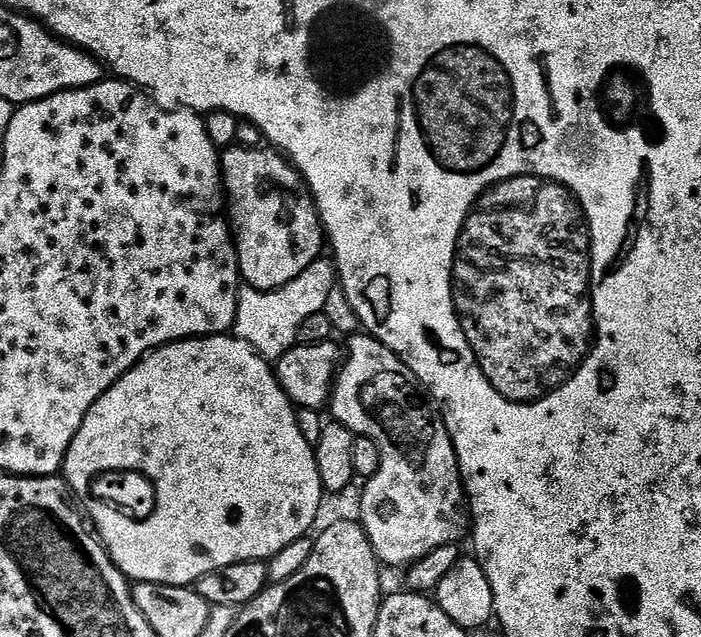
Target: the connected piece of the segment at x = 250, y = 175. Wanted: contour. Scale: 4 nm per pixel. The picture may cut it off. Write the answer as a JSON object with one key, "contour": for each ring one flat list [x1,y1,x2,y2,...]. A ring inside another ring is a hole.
{"contour":[[225,147,220,170,226,193,226,215,236,242,243,283,258,291,274,291,302,274,326,248,324,226,304,177,271,147]]}

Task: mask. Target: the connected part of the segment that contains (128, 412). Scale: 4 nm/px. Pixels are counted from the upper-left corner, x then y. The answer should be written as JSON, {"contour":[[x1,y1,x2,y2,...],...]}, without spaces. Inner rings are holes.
{"contour":[[235,334,177,340,174,344,166,344,163,348,148,353,113,388,106,390,106,394,102,394,102,398,98,398,94,406,90,406,78,434,74,434,74,442,70,442,62,476,67,480,77,501,82,502,83,511,90,517,94,528,96,523,95,531,100,543,108,551,108,556,129,581,187,588,195,585,196,581,206,574,210,574,210,570,222,570,222,566,234,566,234,562,268,562,296,539,307,537,312,532,312,523,320,512,320,503,326,499,326,493,322,478,318,474,313,441,304,437,296,413,297,409,277,380,273,365,261,356,254,346,240,340],[103,476,109,488,100,489,100,479]]}

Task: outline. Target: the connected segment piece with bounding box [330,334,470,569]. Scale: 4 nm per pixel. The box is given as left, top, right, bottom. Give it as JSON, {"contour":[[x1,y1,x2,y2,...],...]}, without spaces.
{"contour":[[367,334,349,335,346,342,346,355,343,357,339,366,339,371,335,375,335,381,331,388,330,413,331,419,336,420,339,424,344,424,355,436,365,436,373,440,380,448,380,469,378,474,367,477,364,488,364,497,360,500,359,519,364,525,366,534,370,538,372,548,376,551,376,559,381,565,388,566,393,564,394,567,403,569,405,566,411,566,426,558,430,550,438,550,438,546,447,544,460,544,461,541,469,535,470,532,470,513,464,495,464,481,460,478,460,464,456,461,456,451,452,445,450,434,444,425,444,418,440,415,437,405,426,395,426,389,420,383,420,379,400,361,395,354,382,342,378,342,373,336]]}

